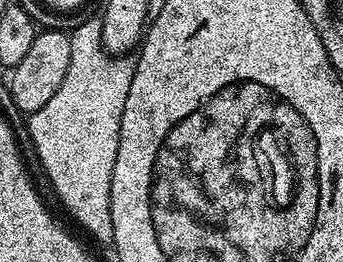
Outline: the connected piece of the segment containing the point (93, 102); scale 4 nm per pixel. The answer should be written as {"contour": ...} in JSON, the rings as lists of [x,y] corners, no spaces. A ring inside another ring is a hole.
{"contour":[[[88,19],[70,34],[70,69],[58,93],[27,116],[30,137],[46,169],[52,187],[60,198],[60,207],[68,210],[94,238],[105,245],[112,242],[110,221],[110,181],[118,157],[122,109],[126,93],[134,81],[135,58],[108,54],[102,41],[100,19]]]}

